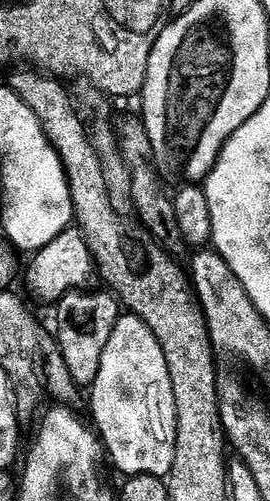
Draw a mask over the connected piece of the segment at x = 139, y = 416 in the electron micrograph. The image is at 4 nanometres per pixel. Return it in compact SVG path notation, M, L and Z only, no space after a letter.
M121 314L114 325L114 333L110 333L106 353L102 353L102 365L98 368L98 377L91 385L90 394L93 419L91 422L94 424L94 430L100 437L107 458L112 458L113 465L124 477L171 476L176 452L176 402L170 381L170 369L166 365L166 353L158 337L154 337L154 333L137 315Z

